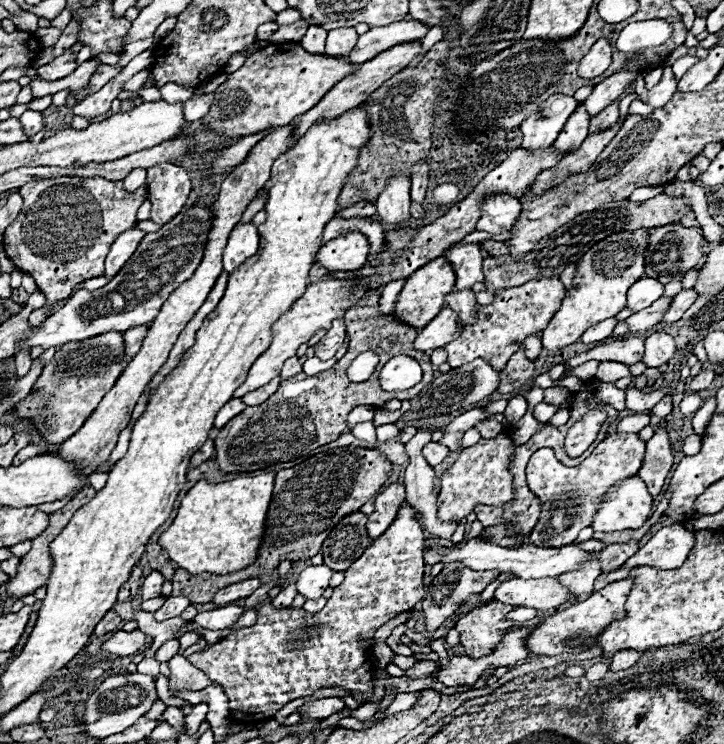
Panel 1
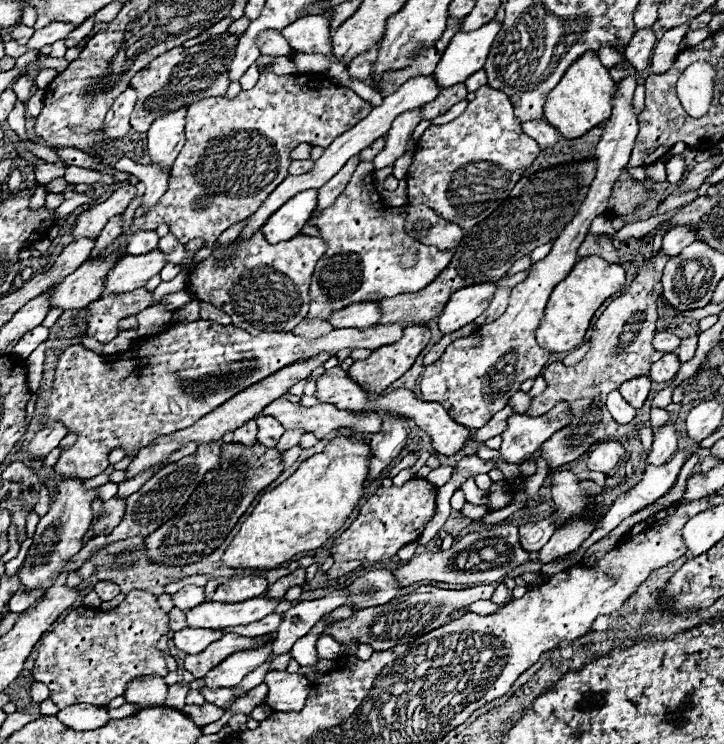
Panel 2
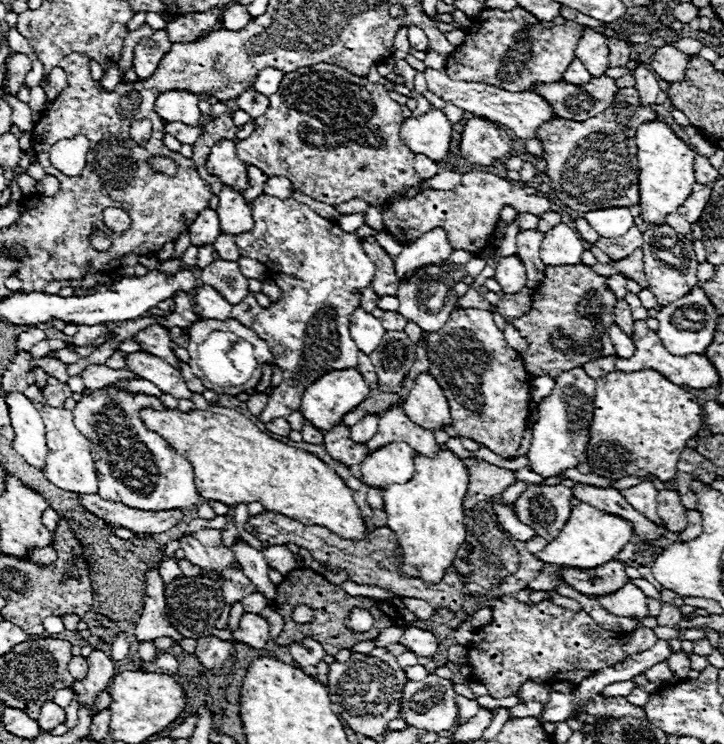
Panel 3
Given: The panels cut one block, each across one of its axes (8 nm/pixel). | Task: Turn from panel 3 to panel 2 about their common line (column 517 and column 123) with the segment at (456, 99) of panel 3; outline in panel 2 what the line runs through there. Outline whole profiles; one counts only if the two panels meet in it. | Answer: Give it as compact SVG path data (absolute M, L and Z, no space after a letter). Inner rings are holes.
M128 88L114 100L112 108L108 110L108 114L104 118L106 140L116 140L116 138L122 138L124 134L128 134L128 130L130 130L128 120L130 120L136 100L138 100L138 96L136 96L134 88Z

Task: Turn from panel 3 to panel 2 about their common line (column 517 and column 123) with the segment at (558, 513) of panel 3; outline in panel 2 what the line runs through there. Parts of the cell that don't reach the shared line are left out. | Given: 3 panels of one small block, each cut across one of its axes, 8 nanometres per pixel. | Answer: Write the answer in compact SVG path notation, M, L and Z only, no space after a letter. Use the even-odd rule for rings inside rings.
M112 498L112 500L104 502L104 512L102 512L100 520L96 524L92 524L94 536L98 536L104 528L108 528L112 532L118 526L118 520L122 520L122 516L124 516L124 500Z

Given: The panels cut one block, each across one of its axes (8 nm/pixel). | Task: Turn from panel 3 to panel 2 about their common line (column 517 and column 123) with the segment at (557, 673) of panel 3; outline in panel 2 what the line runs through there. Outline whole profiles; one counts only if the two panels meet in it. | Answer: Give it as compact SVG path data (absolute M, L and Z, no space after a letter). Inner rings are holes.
M132 590L126 594L124 602L112 612L100 612L96 608L80 606L72 610L52 632L48 632L38 646L38 658L32 668L32 676L36 682L44 682L50 688L50 698L58 708L66 708L72 704L92 704L92 706L108 706L110 700L122 696L126 684L140 676L166 676L166 660L162 652L156 648L158 640L168 634L168 614L162 612L156 604L156 596L144 590Z

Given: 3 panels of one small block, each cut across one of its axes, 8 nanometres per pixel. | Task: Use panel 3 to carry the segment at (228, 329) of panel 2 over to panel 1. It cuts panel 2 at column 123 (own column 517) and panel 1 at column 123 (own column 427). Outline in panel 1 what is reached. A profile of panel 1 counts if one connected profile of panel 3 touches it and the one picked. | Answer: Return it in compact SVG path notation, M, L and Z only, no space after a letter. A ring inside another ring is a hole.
M106 332L102 336L88 338L84 342L64 344L54 358L54 364L46 364L40 378L34 384L34 394L18 402L16 414L20 418L32 420L40 430L46 444L60 444L68 440L74 432L82 428L86 418L96 410L102 396L116 384L122 366L120 358L124 354L122 332Z

